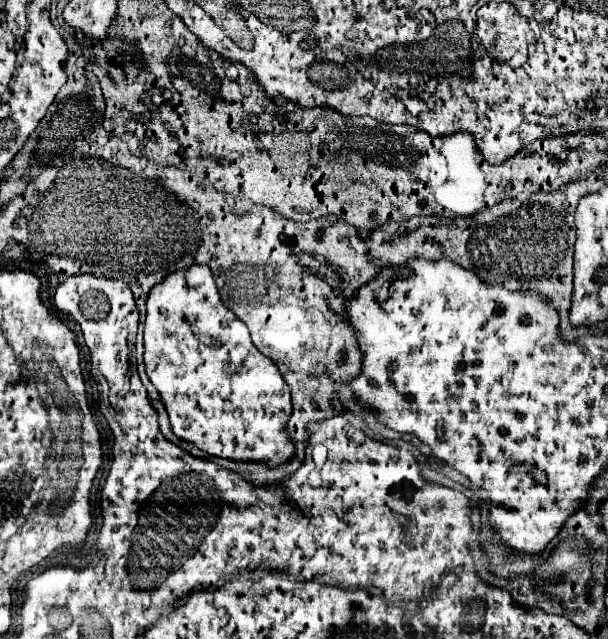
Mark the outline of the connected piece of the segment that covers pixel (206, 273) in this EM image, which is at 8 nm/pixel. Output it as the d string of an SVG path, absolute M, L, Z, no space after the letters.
M191 265L185 271L171 273L151 289L145 319L145 373L161 395L169 413L171 431L211 457L253 461L271 469L295 457L295 445L285 433L291 417L291 389L283 381L277 365L251 343L247 325L223 305L207 265Z

